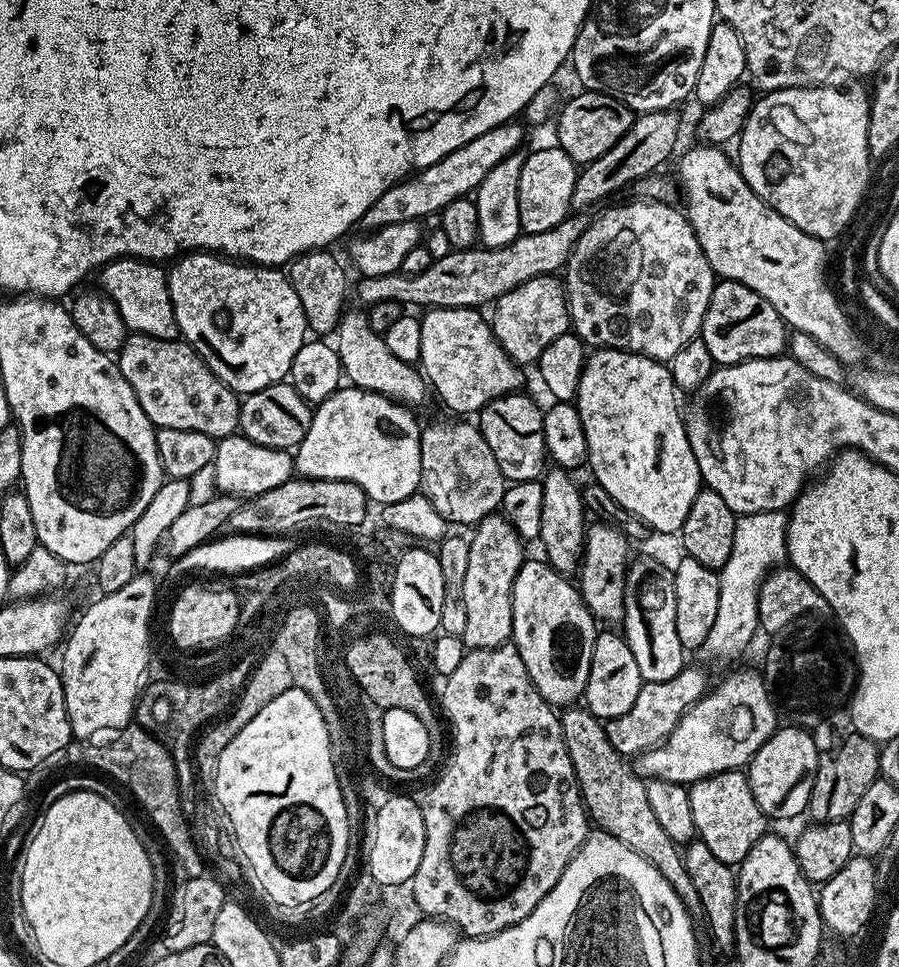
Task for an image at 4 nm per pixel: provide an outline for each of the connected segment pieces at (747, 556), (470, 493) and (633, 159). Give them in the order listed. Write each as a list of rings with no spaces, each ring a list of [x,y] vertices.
[[[759,512],[758,514],[737,515],[734,530],[734,550],[726,558],[724,567],[719,569],[720,593],[718,594],[718,618],[706,634],[706,642],[698,649],[699,655],[708,660],[728,660],[748,648],[748,643],[758,636],[758,590],[760,583],[773,568],[783,565],[788,555],[788,517],[784,512]]]
[[[460,418],[448,419],[452,420],[436,420],[426,424],[420,431],[420,481],[424,494],[449,525],[460,524],[468,528],[479,524],[482,518],[493,515],[501,507],[508,484],[479,427],[475,423],[462,422]]]
[[[679,111],[642,112],[633,119],[630,130],[618,138],[618,142],[602,158],[581,167],[576,173],[574,194],[570,205],[576,210],[586,210],[588,206],[620,192],[624,187],[635,185],[636,181],[659,173],[668,159],[673,159],[672,151],[680,140]]]

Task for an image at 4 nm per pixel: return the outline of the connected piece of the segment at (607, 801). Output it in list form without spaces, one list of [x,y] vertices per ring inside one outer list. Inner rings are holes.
[[[568,706],[559,713],[559,718],[562,738],[566,742],[566,750],[570,754],[570,762],[574,766],[576,783],[580,785],[580,797],[584,799],[584,811],[587,812],[589,821],[599,831],[610,834],[614,838],[618,838],[618,842],[630,846],[630,850],[634,850],[634,854],[642,854],[642,858],[646,858],[646,862],[650,862],[650,866],[654,866],[654,870],[658,870],[662,874],[662,878],[666,878],[666,882],[670,882],[670,886],[674,886],[688,915],[693,918],[699,917],[702,913],[702,902],[698,902],[698,890],[694,890],[694,882],[690,882],[690,874],[686,874],[681,845],[672,840],[670,834],[666,834],[666,830],[662,830],[662,826],[654,814],[654,809],[646,799],[645,781],[633,772],[626,757],[618,750],[614,750],[608,737],[608,731],[600,717],[588,711],[587,707]]]

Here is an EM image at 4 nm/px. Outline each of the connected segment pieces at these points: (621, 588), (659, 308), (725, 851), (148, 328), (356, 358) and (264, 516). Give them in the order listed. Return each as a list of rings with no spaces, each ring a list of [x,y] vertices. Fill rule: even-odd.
[[[596,522],[587,529],[584,537],[584,554],[580,557],[580,567],[578,569],[578,587],[580,589],[580,599],[597,621],[624,619],[624,593],[626,591],[624,583],[630,563],[628,547],[630,541],[619,528],[608,522]]]
[[[632,198],[629,204],[606,209],[578,238],[562,269],[562,283],[568,297],[571,331],[585,345],[593,349],[621,348],[623,352],[636,352],[651,360],[671,362],[678,350],[699,337],[718,277],[710,262],[706,262],[706,254],[702,254],[692,223],[677,208],[671,203]]]
[[[743,771],[719,772],[702,778],[688,788],[690,810],[694,813],[696,836],[722,862],[738,866],[750,854],[754,842],[766,835],[766,817],[764,811],[754,802],[750,782]]]
[[[122,256],[99,269],[99,276],[99,287],[118,306],[122,322],[127,326],[129,333],[141,332],[163,340],[175,340],[180,336],[180,327],[174,318],[174,306],[170,302],[168,278],[159,263]]]
[[[345,311],[334,333],[334,347],[342,362],[343,379],[353,388],[361,388],[363,392],[377,392],[406,404],[409,408],[419,409],[419,404],[430,400],[430,385],[424,379],[419,367],[402,362],[390,354],[383,335],[370,326],[367,311]]]
[[[293,478],[282,482],[282,486],[274,486],[274,490],[266,490],[266,494],[245,499],[228,520],[227,527],[236,534],[280,538],[315,520],[325,520],[328,524],[360,524],[368,508],[368,495],[354,482]]]

